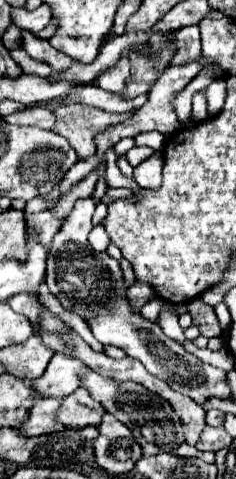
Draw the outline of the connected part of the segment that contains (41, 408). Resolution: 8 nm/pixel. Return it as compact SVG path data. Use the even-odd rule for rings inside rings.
M38 397L36 405L30 411L28 421L20 427L20 433L26 437L32 437L32 435L56 433L64 429L64 425L56 421L56 411L60 409L62 401L64 397Z

